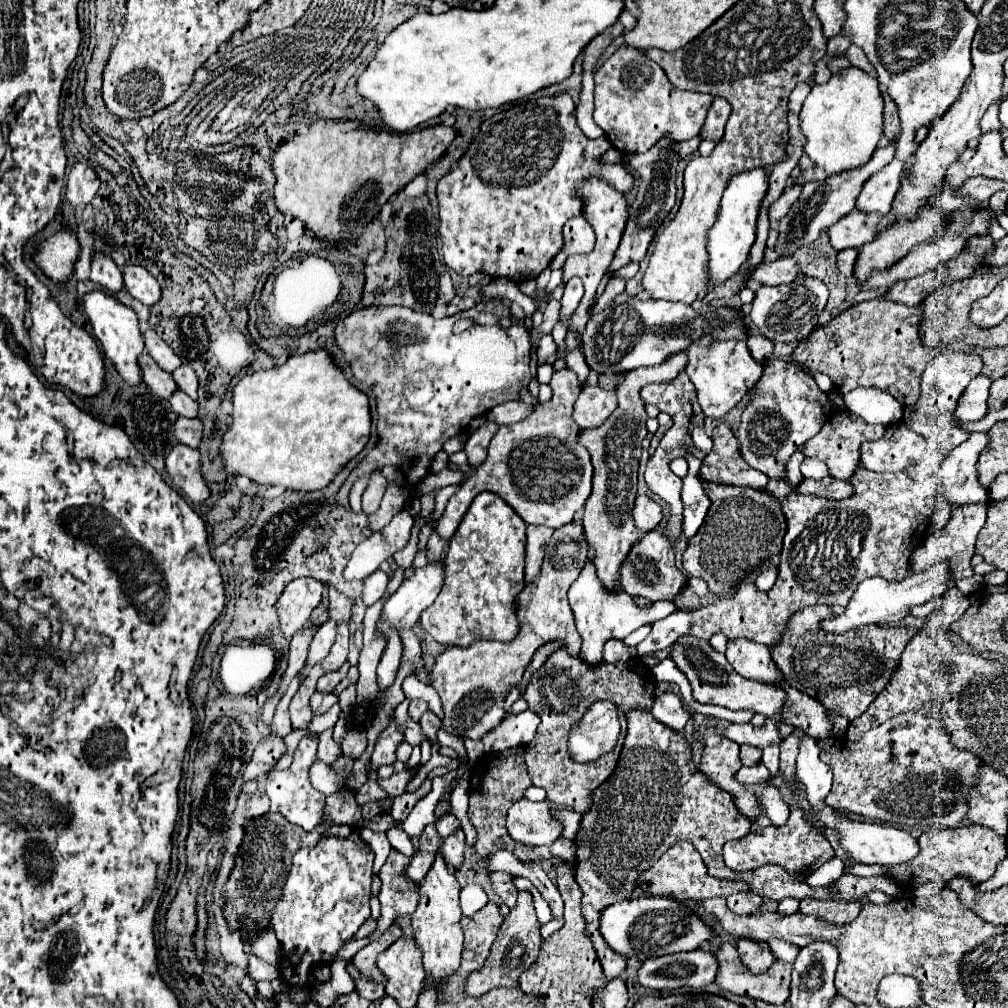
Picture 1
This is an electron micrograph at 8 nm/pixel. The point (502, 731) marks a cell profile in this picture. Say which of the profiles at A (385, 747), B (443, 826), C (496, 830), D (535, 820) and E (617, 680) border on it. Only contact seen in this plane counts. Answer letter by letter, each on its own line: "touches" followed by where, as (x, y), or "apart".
A: apart
B: apart
C: touches (504, 750)
D: apart
E: touches (537, 726)

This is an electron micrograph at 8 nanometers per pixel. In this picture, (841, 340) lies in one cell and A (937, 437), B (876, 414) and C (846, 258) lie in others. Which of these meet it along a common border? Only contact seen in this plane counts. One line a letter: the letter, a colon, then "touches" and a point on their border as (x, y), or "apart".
A: touches (920, 386)
B: touches (875, 388)
C: apart

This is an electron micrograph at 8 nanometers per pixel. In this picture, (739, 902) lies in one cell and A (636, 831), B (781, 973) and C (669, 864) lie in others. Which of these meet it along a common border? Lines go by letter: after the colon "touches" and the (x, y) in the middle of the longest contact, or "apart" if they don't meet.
A: touches (755, 893)
B: apart
C: touches (738, 892)

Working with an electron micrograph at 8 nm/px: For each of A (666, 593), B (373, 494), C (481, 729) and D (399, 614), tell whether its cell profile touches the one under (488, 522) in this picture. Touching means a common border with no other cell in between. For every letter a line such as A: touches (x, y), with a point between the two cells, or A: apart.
A: apart
B: apart
C: touches (498, 640)
D: touches (437, 593)

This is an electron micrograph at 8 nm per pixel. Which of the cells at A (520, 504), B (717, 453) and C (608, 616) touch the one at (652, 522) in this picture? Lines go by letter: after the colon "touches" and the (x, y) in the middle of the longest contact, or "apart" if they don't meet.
A: apart
B: apart
C: apart

